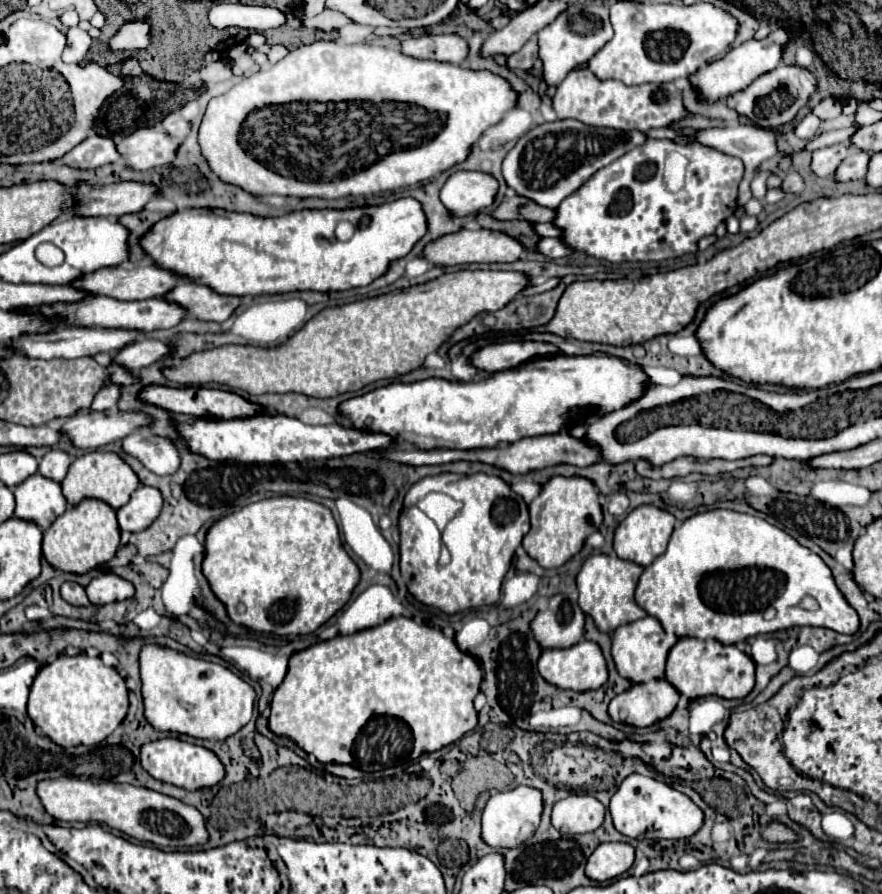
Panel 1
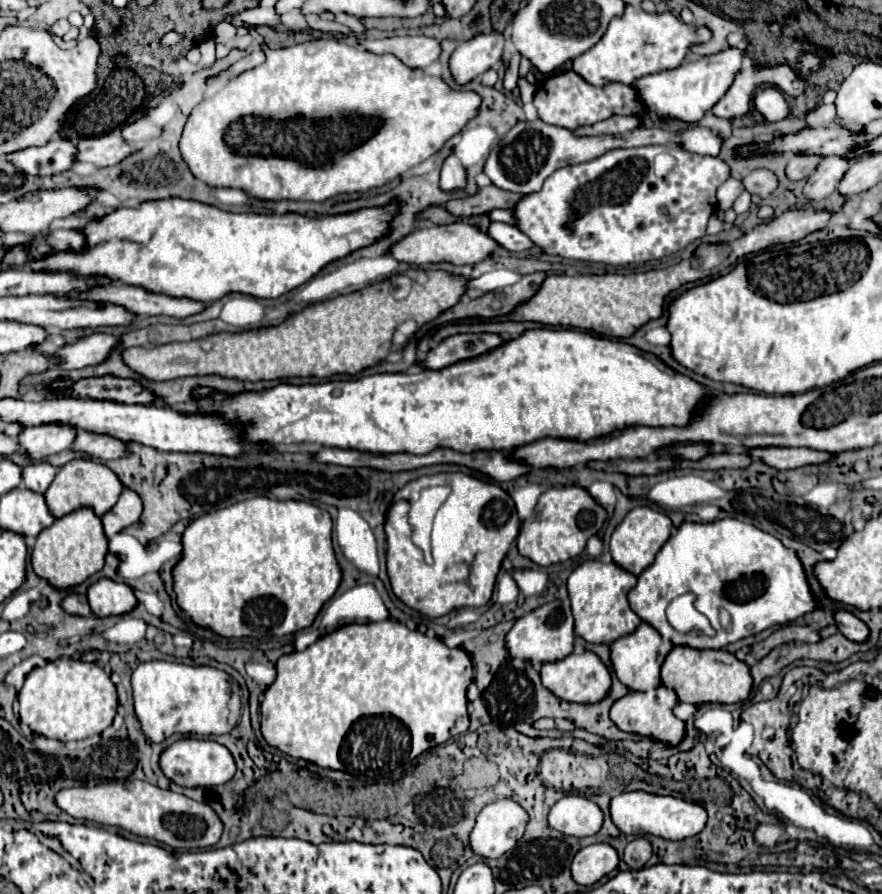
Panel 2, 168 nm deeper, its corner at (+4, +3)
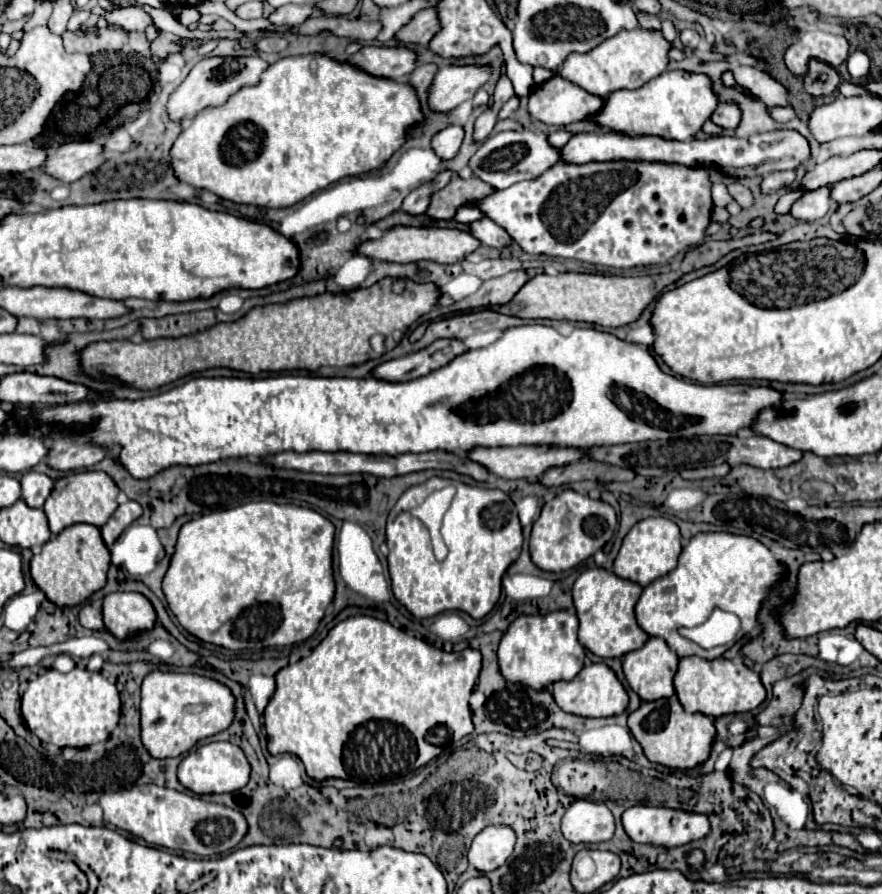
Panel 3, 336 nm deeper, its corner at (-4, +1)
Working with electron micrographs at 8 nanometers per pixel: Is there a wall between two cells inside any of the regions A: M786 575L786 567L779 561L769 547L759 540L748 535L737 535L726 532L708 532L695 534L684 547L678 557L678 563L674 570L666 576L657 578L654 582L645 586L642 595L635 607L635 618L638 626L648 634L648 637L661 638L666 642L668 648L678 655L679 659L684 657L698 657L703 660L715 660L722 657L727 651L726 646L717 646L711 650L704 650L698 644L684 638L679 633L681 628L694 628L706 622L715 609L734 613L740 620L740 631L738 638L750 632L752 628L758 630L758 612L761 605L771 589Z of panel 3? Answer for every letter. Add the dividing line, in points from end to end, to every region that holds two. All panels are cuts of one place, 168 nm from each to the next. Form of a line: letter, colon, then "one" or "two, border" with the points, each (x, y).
A: one

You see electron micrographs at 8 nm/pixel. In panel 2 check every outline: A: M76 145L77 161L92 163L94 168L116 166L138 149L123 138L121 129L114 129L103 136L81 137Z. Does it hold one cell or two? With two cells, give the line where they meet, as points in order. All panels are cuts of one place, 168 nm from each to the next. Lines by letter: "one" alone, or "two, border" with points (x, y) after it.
A: one

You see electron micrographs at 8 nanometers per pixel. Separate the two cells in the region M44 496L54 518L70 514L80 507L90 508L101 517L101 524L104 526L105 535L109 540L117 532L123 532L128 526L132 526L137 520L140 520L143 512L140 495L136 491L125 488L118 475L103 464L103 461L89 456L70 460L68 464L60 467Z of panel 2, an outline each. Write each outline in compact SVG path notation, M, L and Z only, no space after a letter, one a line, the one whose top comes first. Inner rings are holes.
M88 456L70 460L68 464L60 467L44 496L54 518L70 514L80 507L88 507L101 517L115 506L124 488L118 475L103 464L103 461Z
M124 488L115 506L101 516L101 524L104 526L106 537L110 540L111 536L116 535L117 532L123 532L128 526L132 526L140 520L142 512L143 502L140 495L136 491Z

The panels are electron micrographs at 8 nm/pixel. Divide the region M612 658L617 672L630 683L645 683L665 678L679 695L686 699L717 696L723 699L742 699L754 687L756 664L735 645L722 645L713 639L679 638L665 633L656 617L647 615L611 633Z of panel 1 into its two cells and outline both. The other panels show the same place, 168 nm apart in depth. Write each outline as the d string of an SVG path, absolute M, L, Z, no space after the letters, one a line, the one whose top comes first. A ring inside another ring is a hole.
M647 615L644 619L621 625L611 633L611 636L611 654L620 676L633 684L665 678L665 664L668 653L678 639L665 633L656 617Z
M679 638L670 649L665 664L665 679L686 699L717 696L723 699L742 699L754 687L756 664L735 645L722 645L713 639Z

